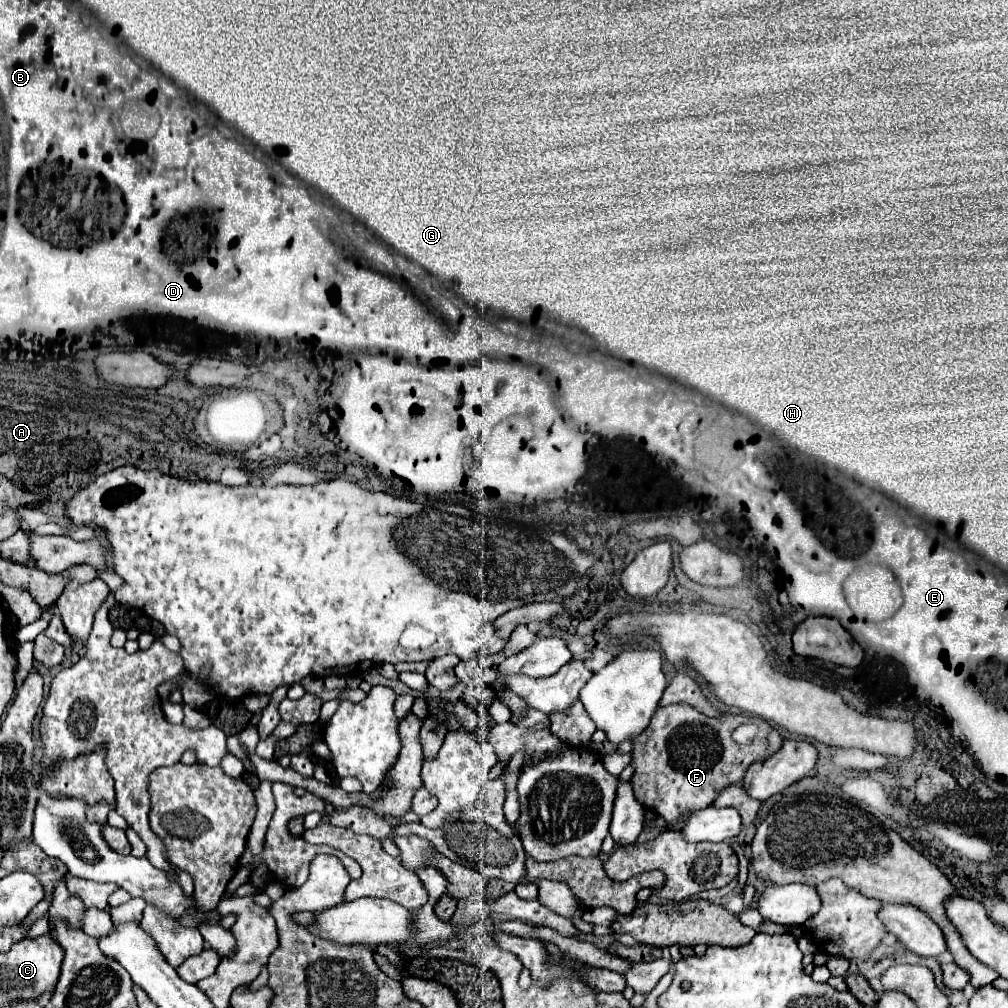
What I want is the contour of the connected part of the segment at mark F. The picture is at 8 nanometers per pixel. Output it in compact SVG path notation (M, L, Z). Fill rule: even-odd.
M672 704L658 708L650 726L634 738L634 776L630 782L638 802L662 816L670 830L678 830L684 814L708 808L724 786L742 782L754 762L770 758L780 746L780 734L762 718L736 714L708 718L692 706Z

